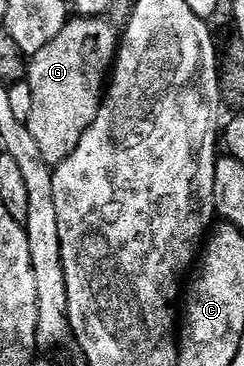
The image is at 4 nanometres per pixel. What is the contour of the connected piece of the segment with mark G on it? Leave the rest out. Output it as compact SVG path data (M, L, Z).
M105 16L70 17L47 48L39 48L39 52L28 59L31 116L27 125L43 160L51 167L57 167L79 148L83 132L91 128L97 109L101 107L107 75L119 49L118 27L116 30L109 21Z

